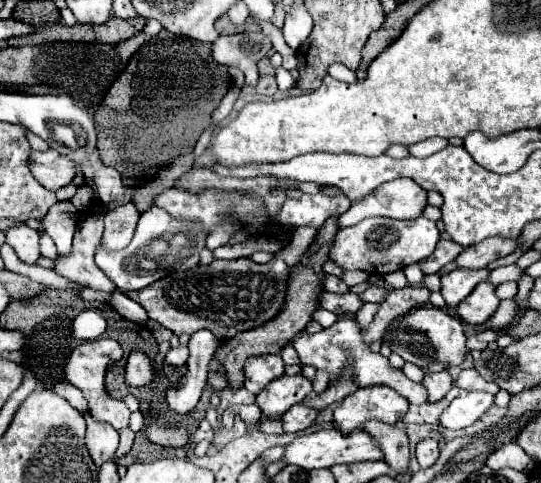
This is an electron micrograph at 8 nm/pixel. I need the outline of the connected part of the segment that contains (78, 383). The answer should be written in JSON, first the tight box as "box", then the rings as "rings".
{"box":[63,339,131,431],"rings":[[[95,339],[95,341],[89,341],[89,343],[81,343],[79,347],[75,347],[69,355],[69,359],[65,361],[65,367],[63,367],[63,373],[65,373],[65,379],[75,385],[77,389],[83,391],[87,403],[89,403],[89,413],[95,421],[99,423],[109,423],[111,427],[115,427],[117,431],[119,429],[125,429],[127,423],[129,423],[129,415],[131,411],[127,409],[127,405],[123,401],[117,401],[117,399],[111,399],[107,389],[105,389],[105,373],[107,373],[107,365],[109,361],[119,361],[123,355],[121,351],[121,345],[113,339]]]}

